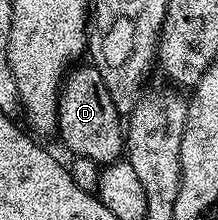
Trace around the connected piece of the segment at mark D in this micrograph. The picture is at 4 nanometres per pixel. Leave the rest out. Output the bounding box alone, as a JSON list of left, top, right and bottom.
[56,63,126,166]

